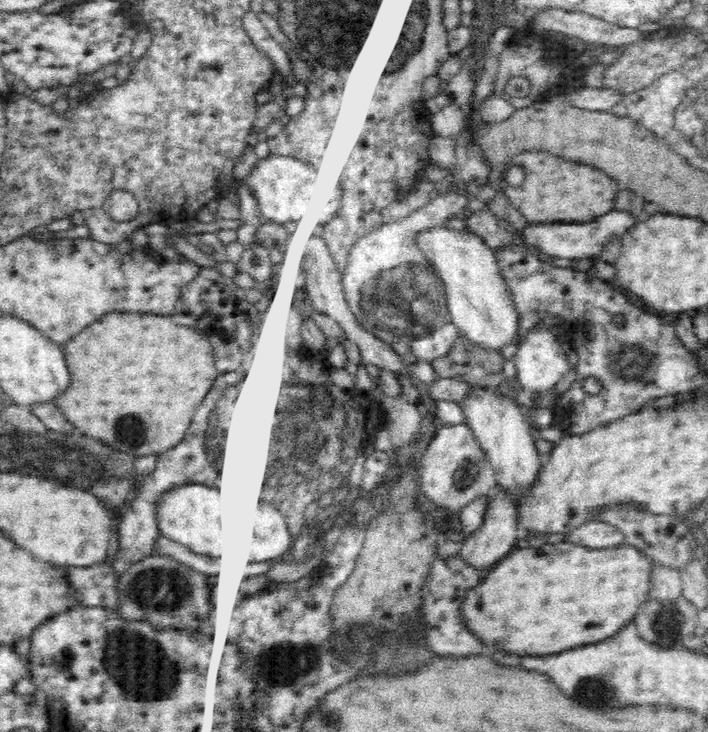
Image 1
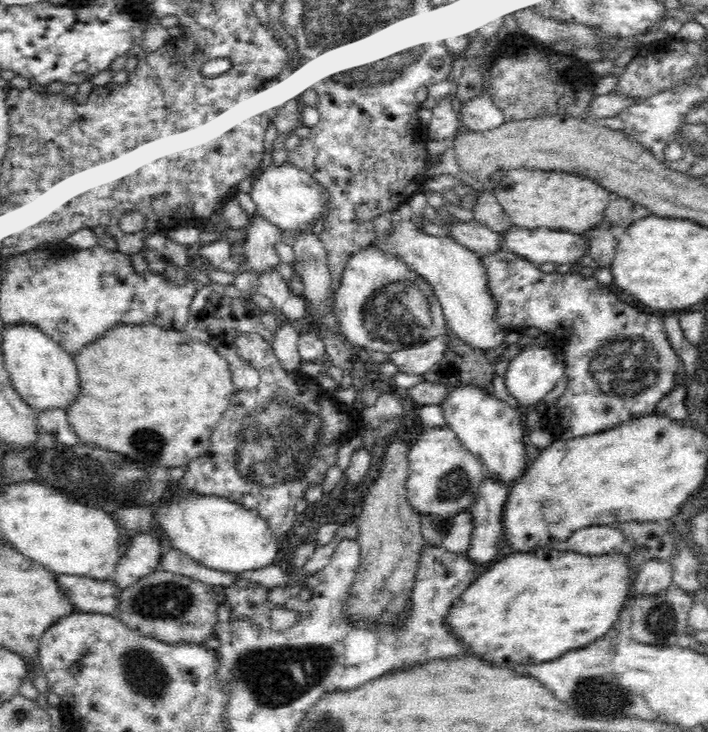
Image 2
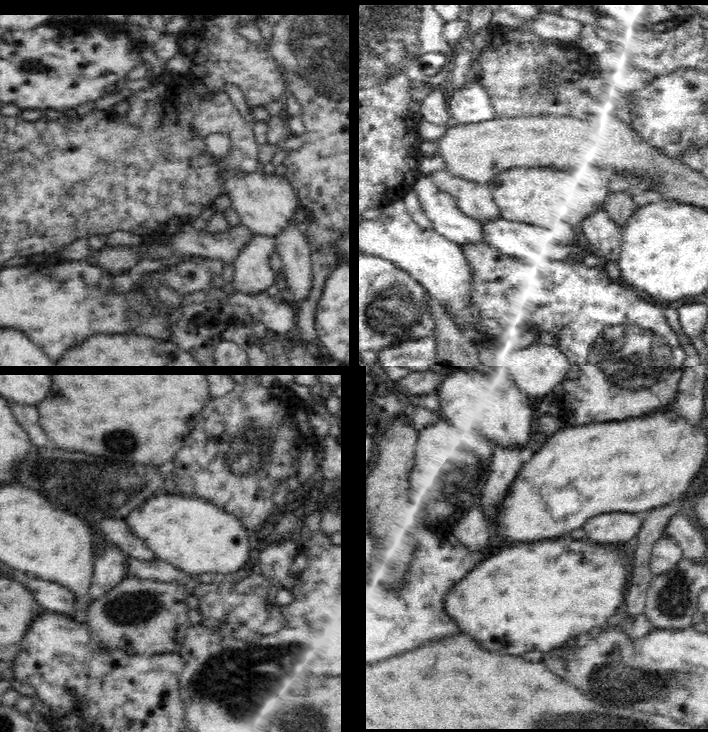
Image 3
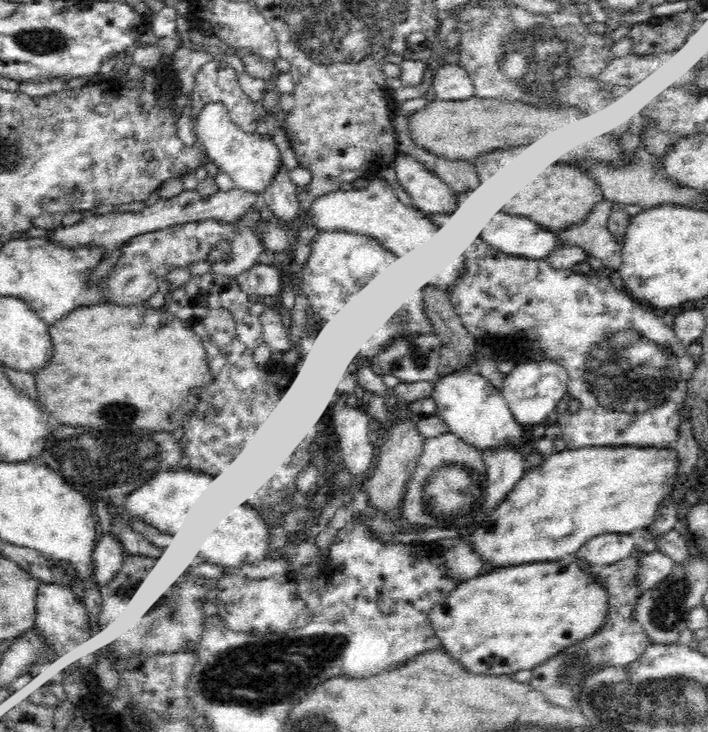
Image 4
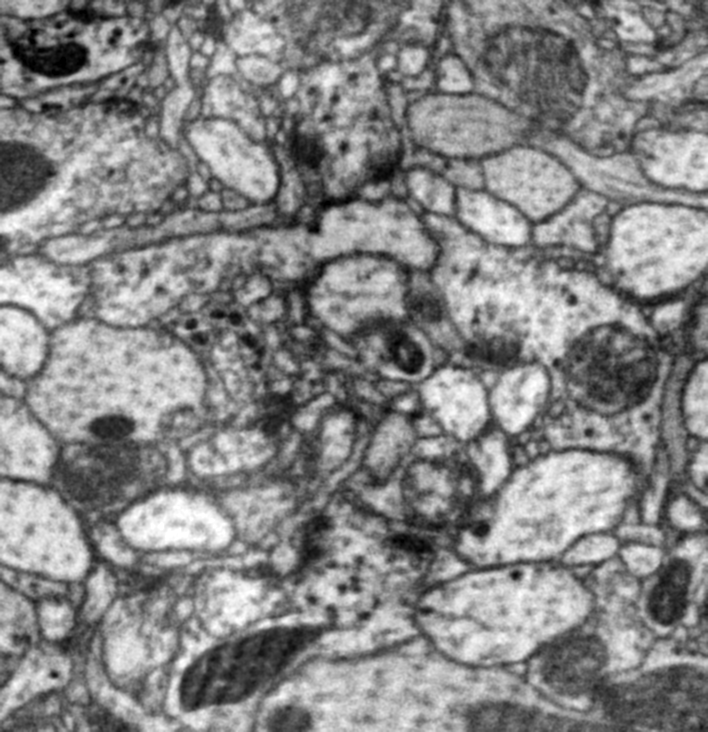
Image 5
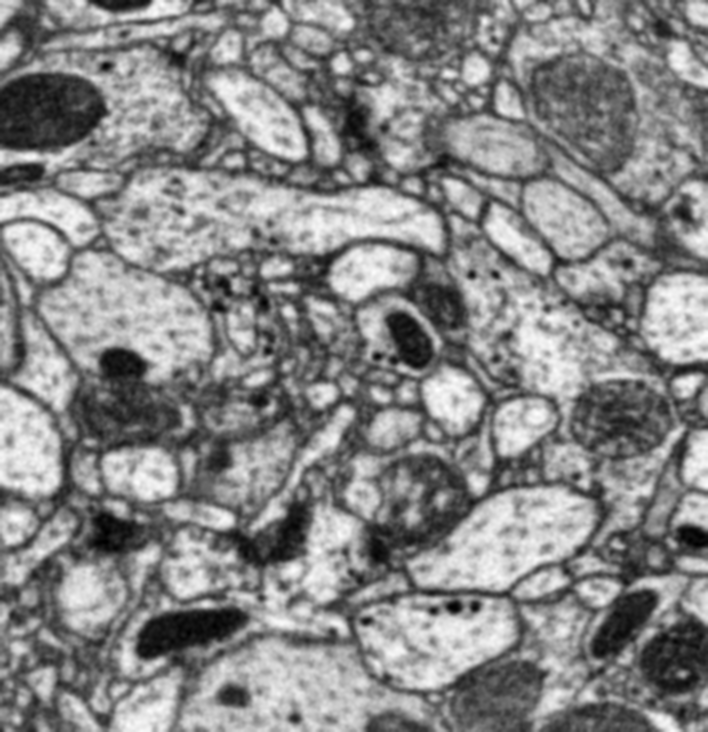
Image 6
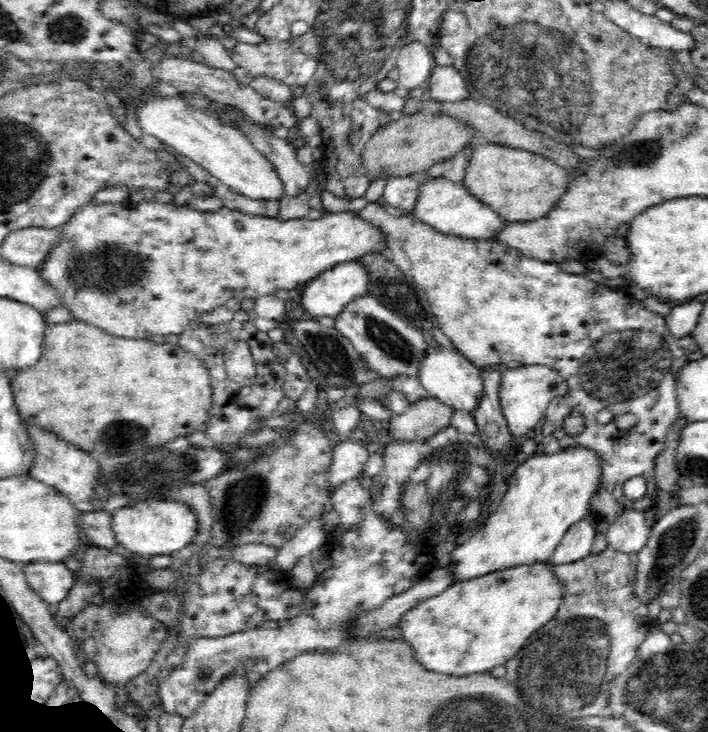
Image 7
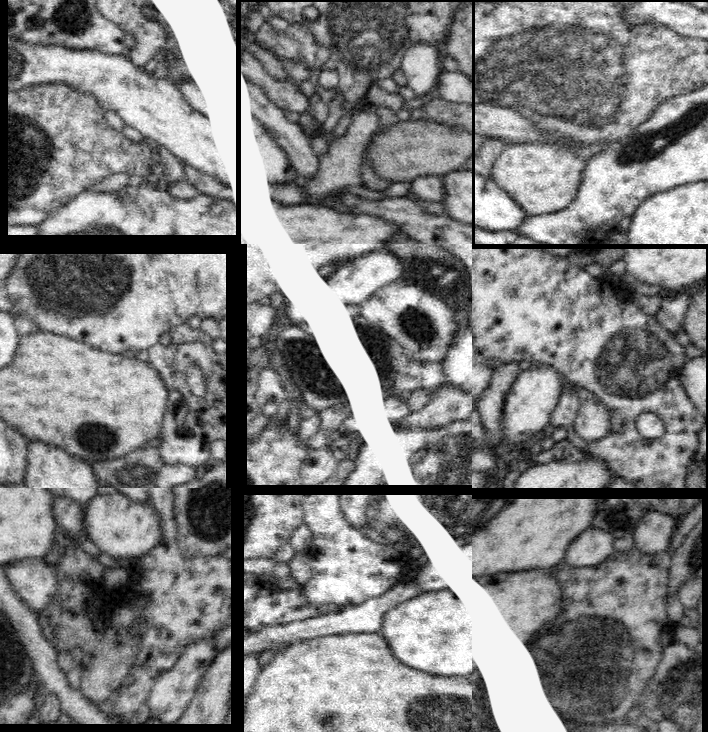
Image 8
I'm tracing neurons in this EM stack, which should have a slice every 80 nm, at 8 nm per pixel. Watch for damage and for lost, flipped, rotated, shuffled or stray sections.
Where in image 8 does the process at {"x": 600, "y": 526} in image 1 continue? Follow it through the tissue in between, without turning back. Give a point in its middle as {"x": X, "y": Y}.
{"x": 593, "y": 547}

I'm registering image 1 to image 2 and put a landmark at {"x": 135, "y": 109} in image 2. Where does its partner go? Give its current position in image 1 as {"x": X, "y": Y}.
{"x": 128, "y": 113}

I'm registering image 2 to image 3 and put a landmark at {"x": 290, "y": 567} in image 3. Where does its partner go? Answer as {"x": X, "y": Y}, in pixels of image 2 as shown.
{"x": 312, "y": 564}

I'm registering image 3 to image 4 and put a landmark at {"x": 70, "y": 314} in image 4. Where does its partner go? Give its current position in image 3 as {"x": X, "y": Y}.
{"x": 71, "y": 344}

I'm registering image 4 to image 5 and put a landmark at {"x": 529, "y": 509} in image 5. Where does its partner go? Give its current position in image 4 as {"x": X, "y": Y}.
{"x": 541, "y": 509}

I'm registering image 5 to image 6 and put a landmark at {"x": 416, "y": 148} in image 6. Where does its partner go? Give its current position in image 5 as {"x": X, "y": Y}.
{"x": 366, "y": 152}

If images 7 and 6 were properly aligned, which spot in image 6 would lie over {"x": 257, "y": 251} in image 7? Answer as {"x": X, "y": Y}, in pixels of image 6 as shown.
{"x": 272, "y": 211}

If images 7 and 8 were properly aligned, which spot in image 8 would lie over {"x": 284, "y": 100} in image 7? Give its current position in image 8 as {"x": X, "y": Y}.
{"x": 296, "y": 84}

